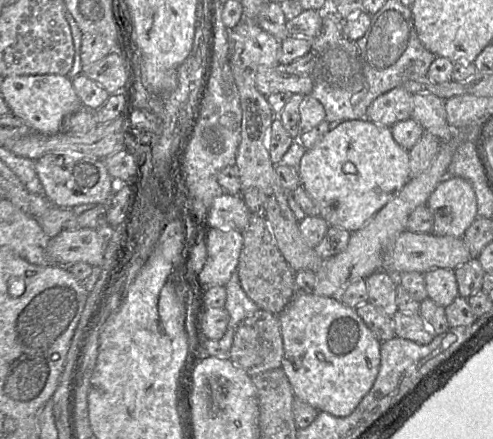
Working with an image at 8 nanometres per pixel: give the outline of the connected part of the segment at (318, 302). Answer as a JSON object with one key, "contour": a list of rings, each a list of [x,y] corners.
{"contour":[[[297,290],[293,298],[284,308],[284,310],[278,315],[278,318],[284,351],[281,361],[281,368],[283,369],[283,372],[285,373],[290,383],[294,396],[302,400],[303,402],[308,403],[319,412],[327,412],[337,417],[344,417],[350,415],[361,402],[363,397],[370,391],[376,380],[380,368],[382,342],[380,342],[375,337],[373,332],[366,326],[364,321],[356,313],[356,310],[344,304],[338,296],[317,296],[312,292]]]}

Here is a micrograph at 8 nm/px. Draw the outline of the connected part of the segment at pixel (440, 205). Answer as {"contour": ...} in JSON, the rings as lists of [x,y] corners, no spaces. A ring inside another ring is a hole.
{"contour":[[[447,175],[427,200],[434,222],[432,234],[463,237],[477,217],[477,199],[465,179]]]}

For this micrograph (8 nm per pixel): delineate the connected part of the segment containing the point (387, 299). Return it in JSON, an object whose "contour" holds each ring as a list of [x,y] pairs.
{"contour":[[[379,270],[368,276],[366,279],[368,290],[368,301],[388,316],[399,311],[396,304],[396,292],[398,286],[397,276]]]}

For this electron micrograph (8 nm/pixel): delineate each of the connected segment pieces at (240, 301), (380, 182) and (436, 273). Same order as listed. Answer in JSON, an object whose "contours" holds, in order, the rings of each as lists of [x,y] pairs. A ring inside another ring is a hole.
{"contours":[[[[237,271],[231,276],[225,288],[227,295],[224,308],[229,314],[229,322],[227,330],[219,340],[219,343],[222,350],[228,354],[231,349],[231,344],[233,343],[233,337],[237,326],[244,319],[252,316],[258,311],[259,307],[250,300],[243,291]]],[[[368,119],[331,124],[331,129],[301,157],[300,183],[317,203],[320,216],[329,226],[351,233],[359,230],[411,178],[409,153],[395,142],[390,128]]],[[[434,268],[423,274],[428,297],[443,307],[450,305],[459,295],[454,270]]]]}

